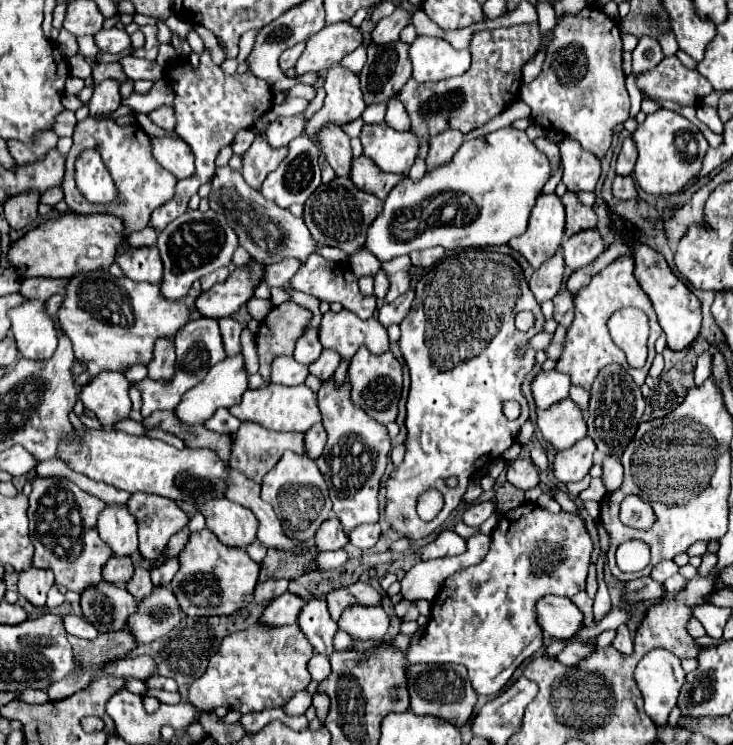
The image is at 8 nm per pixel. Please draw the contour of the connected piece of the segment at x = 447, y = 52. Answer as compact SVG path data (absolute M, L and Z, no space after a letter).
M416 37L408 49L408 59L412 63L412 79L418 83L460 75L470 65L468 49L458 51L440 37Z

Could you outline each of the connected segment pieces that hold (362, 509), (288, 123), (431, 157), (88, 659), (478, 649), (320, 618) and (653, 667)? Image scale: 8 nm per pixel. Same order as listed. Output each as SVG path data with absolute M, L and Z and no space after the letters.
M328 381L328 385L322 383L322 389L318 391L318 407L328 431L328 443L316 465L324 473L328 491L332 493L334 513L344 525L344 533L350 535L350 531L358 525L378 523L380 519L376 495L390 455L390 437L384 425L368 417L364 409L356 409L356 405L352 405L348 397L348 381L340 389L334 387L334 381Z
M302 113L292 115L292 117L278 117L274 123L270 123L266 131L266 139L274 147L288 145L292 139L304 133L304 125L306 125L306 119Z
M448 131L436 137L436 141L430 141L430 153L426 157L426 169L432 171L436 167L442 167L452 161L458 147L464 143L464 133L460 131Z
M122 629L118 633L98 635L92 641L70 635L68 641L74 647L74 655L80 657L80 663L82 663L84 669L92 669L96 663L104 663L108 659L126 657L126 655L132 653L132 649L138 647L134 635L128 629L126 631Z
M522 503L520 507L504 513L492 533L492 545L484 561L462 569L444 581L438 597L432 603L430 621L422 641L410 647L406 653L408 663L460 663L468 669L470 683L478 695L498 695L516 667L542 647L544 637L536 623L536 601L544 595L572 597L582 591L586 587L590 555L592 541L578 515L568 511L552 515L536 503Z
M314 599L314 601L306 603L298 615L298 627L308 637L308 641L312 643L316 653L322 653L326 657L332 655L332 651L334 651L332 639L338 631L338 625L330 617L330 613L326 609L326 601Z
M654 649L640 659L634 677L644 695L646 715L656 727L666 727L668 715L676 705L678 691L686 677L680 659L664 649Z

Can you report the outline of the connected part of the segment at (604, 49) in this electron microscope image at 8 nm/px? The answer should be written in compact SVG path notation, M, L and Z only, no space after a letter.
M596 7L564 17L548 47L542 73L520 91L520 99L530 105L532 121L548 131L562 131L578 141L586 151L604 157L614 135L614 127L630 115L630 99L624 87L622 39L614 19Z

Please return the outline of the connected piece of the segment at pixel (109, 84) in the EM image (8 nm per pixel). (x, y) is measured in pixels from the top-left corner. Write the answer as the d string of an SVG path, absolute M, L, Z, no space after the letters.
M104 81L104 83L96 85L94 95L88 101L90 117L104 119L104 117L112 115L120 107L120 93L118 93L118 89L120 89L120 85L116 85L116 81Z

